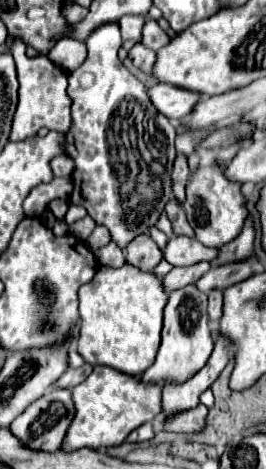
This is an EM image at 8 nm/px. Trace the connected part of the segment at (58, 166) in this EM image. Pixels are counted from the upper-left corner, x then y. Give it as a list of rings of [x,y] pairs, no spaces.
[[[58,155],[52,161],[52,171],[56,177],[72,177],[74,173],[74,159],[68,155]]]

